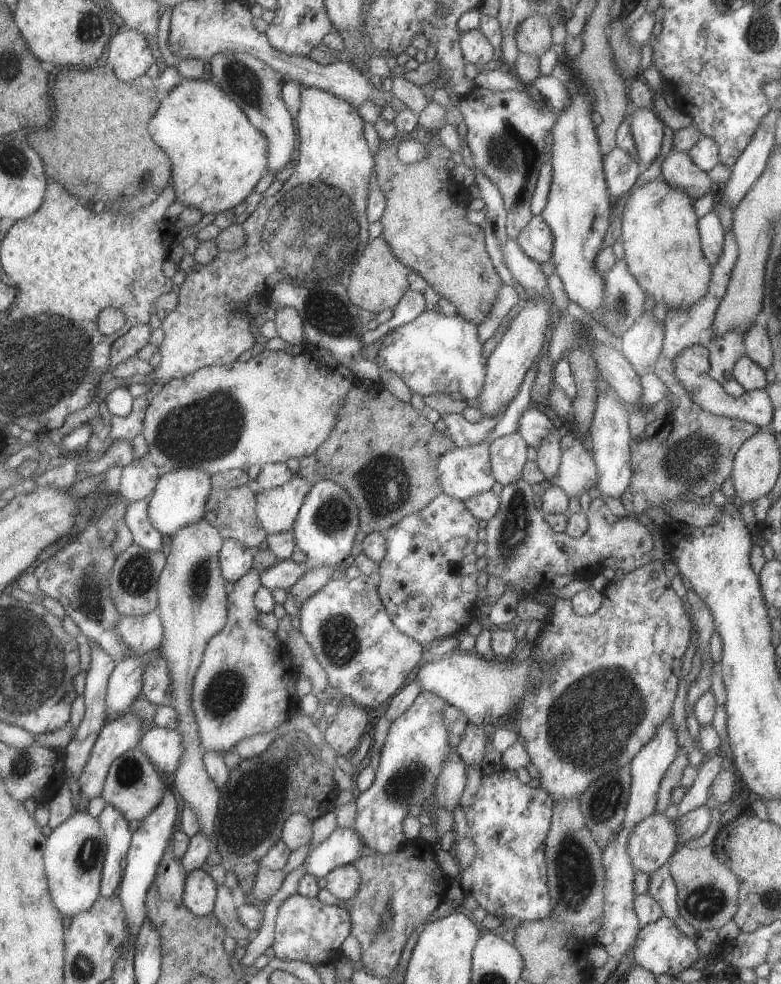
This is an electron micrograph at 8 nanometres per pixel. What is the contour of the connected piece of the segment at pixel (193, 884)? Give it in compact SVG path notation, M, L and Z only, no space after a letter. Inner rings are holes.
M201 868L185 876L182 902L186 910L195 917L205 917L212 913L216 898L216 884Z

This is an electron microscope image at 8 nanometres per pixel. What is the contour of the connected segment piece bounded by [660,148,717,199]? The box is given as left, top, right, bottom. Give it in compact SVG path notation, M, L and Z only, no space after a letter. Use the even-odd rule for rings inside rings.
M671 148L660 164L660 172L664 182L677 190L685 190L689 198L697 199L703 196L703 192L717 190L707 173L699 170L689 159L687 151L679 152Z

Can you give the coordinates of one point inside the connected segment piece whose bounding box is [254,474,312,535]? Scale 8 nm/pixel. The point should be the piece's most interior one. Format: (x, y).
(275, 509)

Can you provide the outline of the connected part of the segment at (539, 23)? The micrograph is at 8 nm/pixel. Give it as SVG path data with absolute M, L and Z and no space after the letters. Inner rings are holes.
M529 14L525 20L519 22L513 42L518 52L531 54L539 59L539 56L552 47L550 38L551 24L541 14Z

